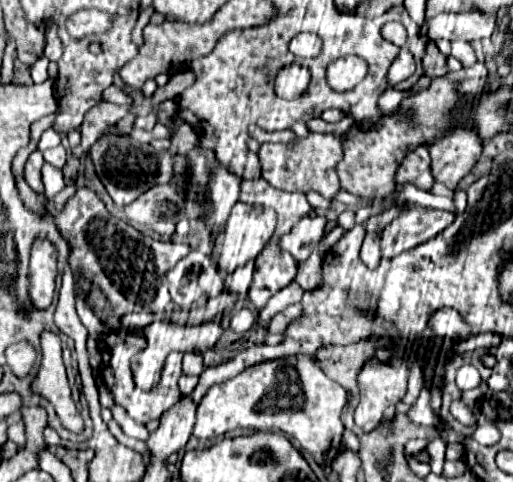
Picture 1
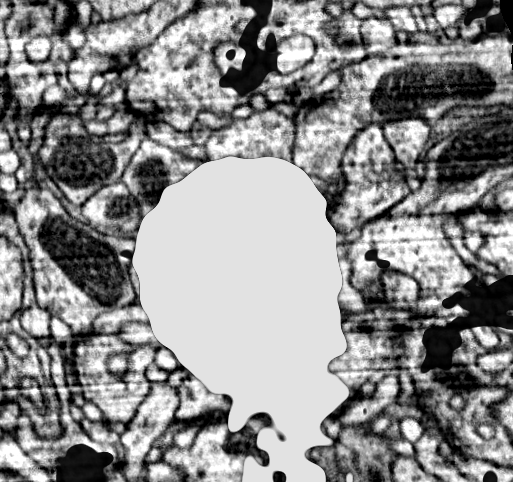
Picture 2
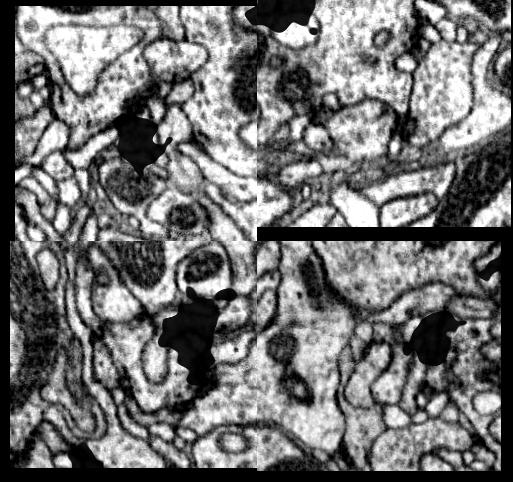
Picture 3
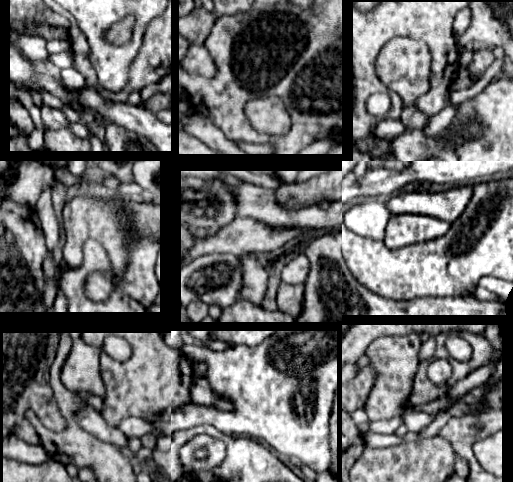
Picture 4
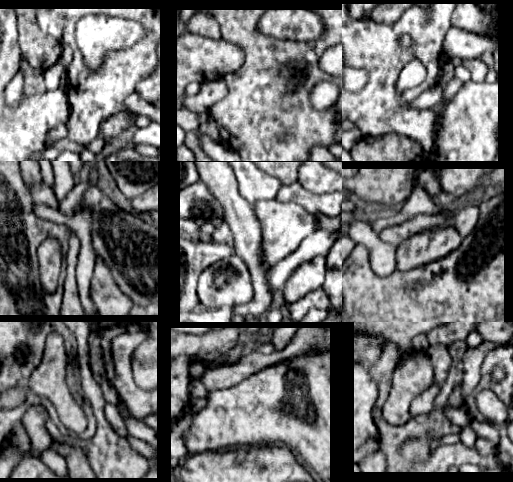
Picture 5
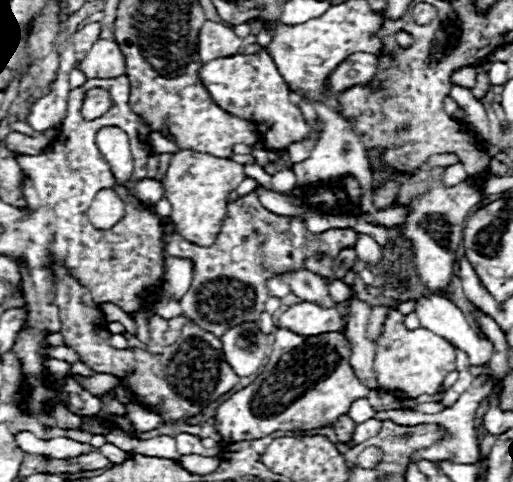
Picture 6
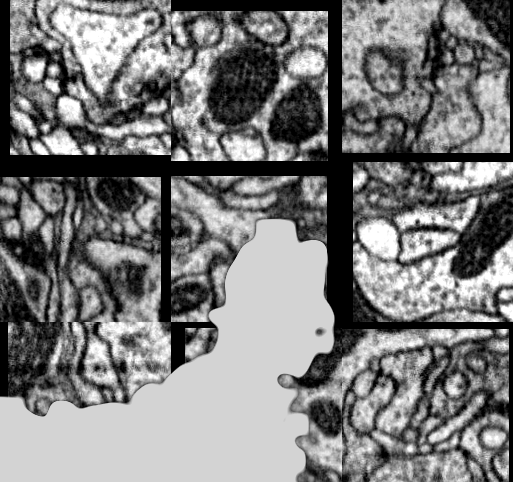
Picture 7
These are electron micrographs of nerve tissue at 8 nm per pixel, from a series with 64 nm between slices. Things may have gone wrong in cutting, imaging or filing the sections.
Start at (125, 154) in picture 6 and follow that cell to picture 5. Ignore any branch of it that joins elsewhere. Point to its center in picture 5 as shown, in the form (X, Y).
(353, 80)

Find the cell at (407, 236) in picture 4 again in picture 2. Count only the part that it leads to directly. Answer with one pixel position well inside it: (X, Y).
(373, 185)

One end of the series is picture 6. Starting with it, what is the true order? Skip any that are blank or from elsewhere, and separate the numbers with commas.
6, 2, 1, 5, 3, 7, 4

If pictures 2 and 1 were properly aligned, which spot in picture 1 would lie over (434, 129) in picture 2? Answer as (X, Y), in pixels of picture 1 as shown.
(482, 160)

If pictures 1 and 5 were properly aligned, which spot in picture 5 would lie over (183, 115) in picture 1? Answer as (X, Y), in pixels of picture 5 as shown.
(213, 125)

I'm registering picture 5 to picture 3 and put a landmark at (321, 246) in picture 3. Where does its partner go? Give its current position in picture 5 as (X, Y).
(350, 277)

